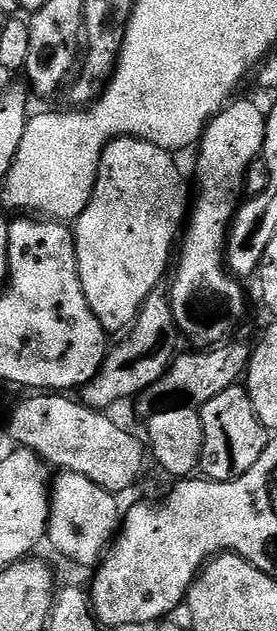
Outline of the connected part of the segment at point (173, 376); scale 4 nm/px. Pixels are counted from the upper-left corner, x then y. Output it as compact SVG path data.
M227 341L213 349L190 349L187 355L179 354L164 373L164 377L160 377L158 384L137 400L139 409L149 412L161 395L183 395L186 398L183 400L201 405L224 393L224 389L235 386L250 366L252 347L251 344L234 342Z

